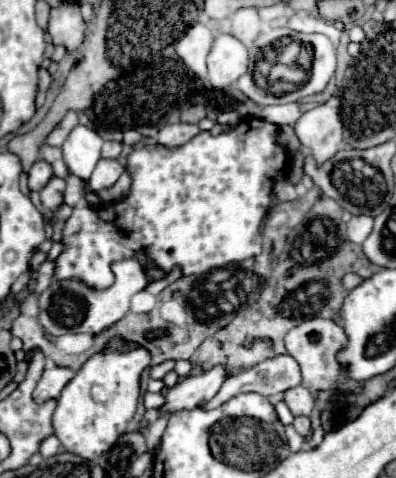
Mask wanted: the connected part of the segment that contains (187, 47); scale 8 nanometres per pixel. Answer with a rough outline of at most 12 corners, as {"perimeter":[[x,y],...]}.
{"perimeter":[[197,23],[175,43],[181,61],[207,77],[213,33]]}

